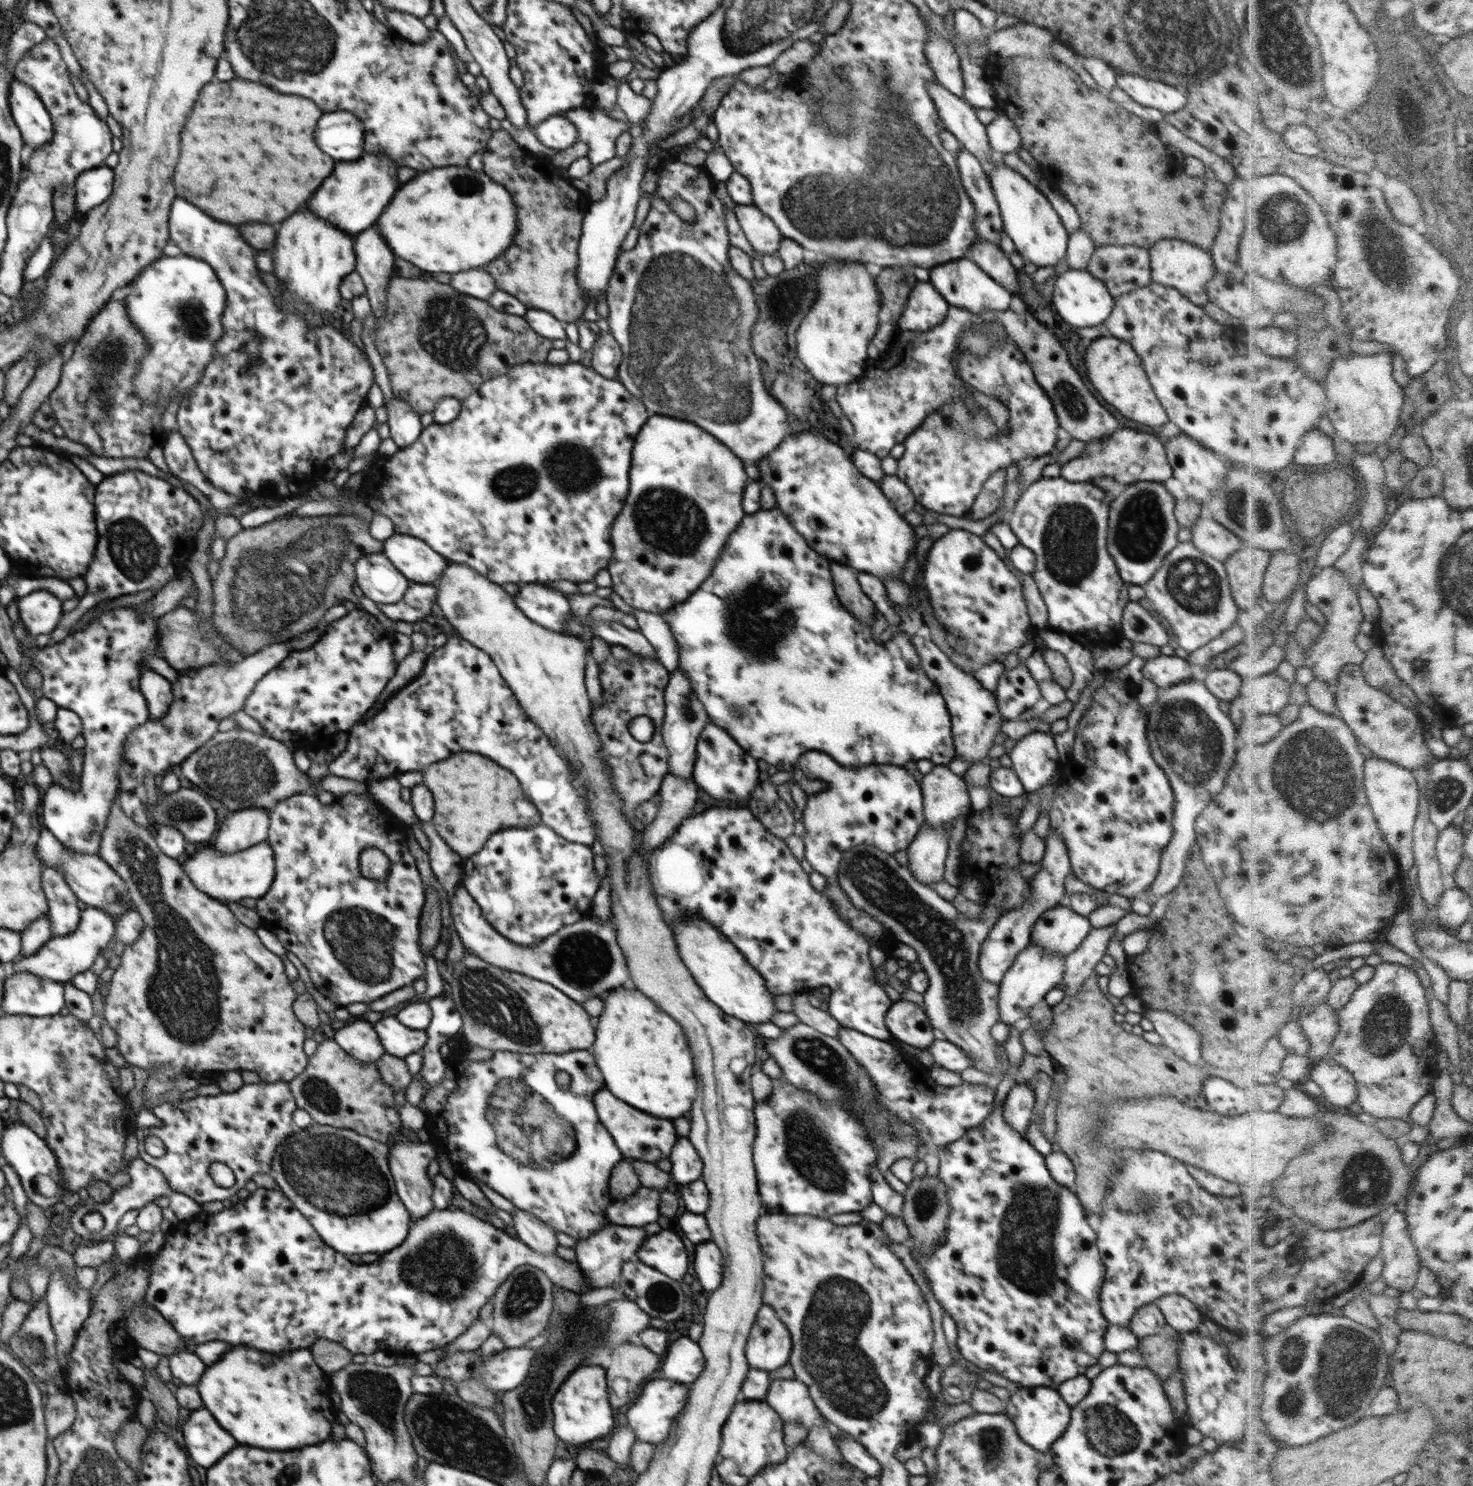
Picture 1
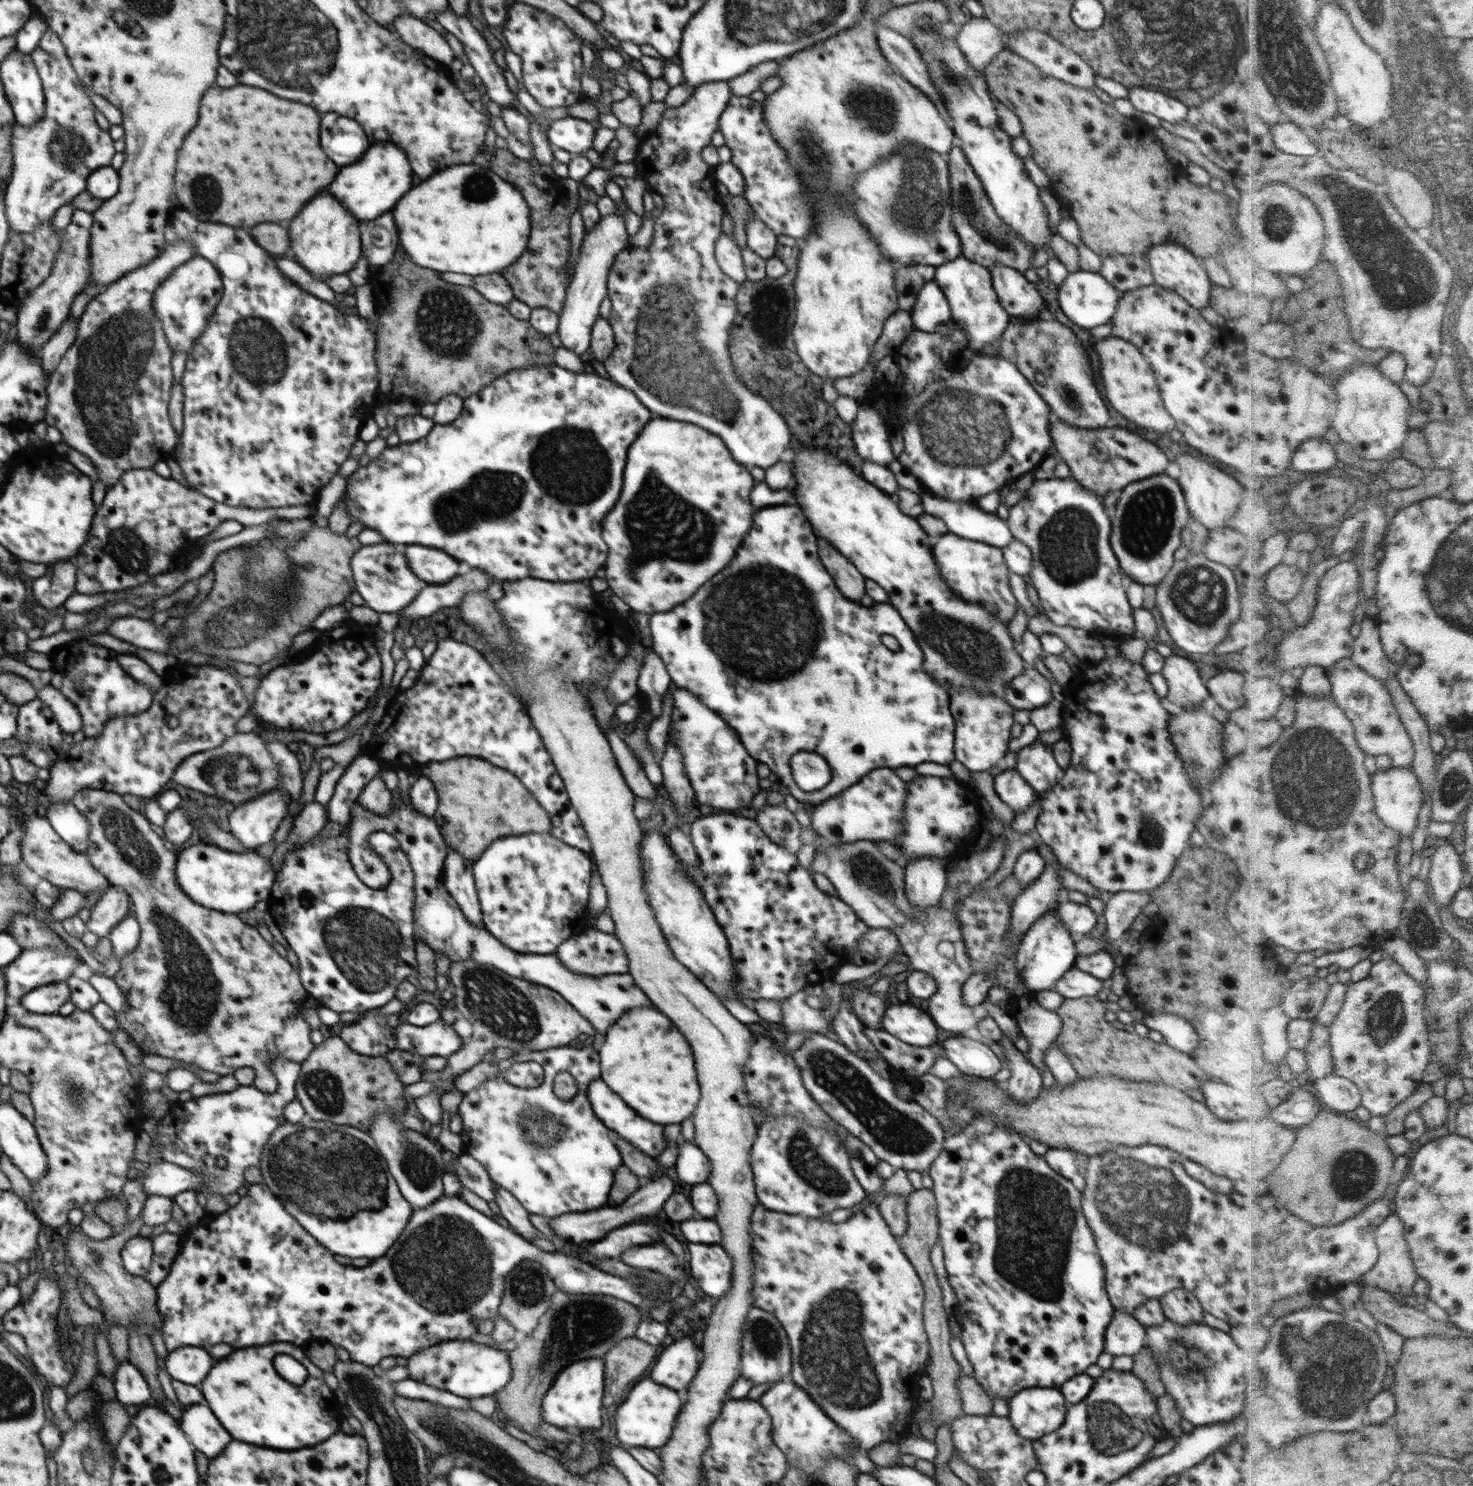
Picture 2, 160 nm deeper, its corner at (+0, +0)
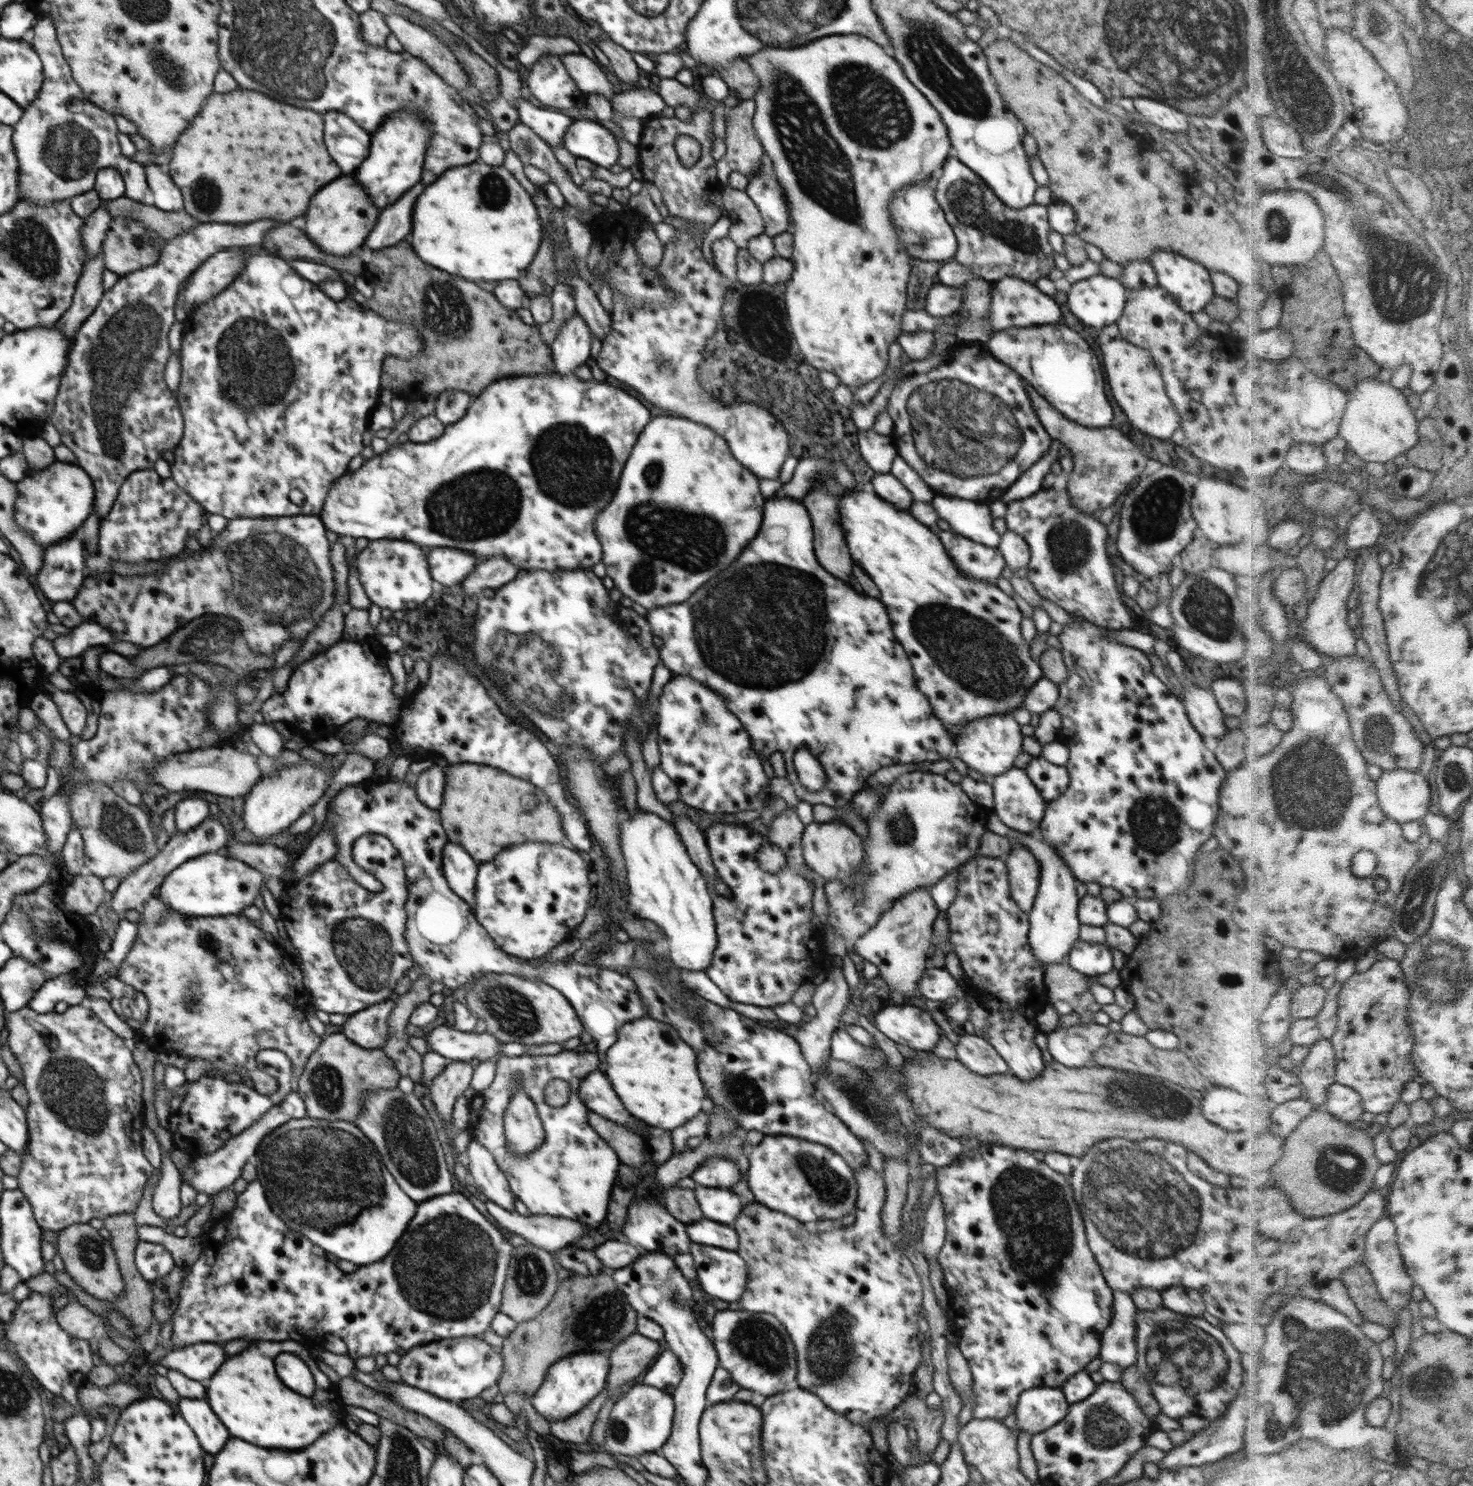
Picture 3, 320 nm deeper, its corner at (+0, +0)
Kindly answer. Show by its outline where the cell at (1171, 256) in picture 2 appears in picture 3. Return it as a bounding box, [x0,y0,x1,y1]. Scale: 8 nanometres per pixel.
[1148,249,1215,312]

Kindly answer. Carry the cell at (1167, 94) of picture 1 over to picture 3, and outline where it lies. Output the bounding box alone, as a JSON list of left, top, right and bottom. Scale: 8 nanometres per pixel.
[1134,97,1190,133]

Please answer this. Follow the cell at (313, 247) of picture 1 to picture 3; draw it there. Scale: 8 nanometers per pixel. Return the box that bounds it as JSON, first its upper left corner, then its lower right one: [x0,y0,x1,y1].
[304,176,380,258]

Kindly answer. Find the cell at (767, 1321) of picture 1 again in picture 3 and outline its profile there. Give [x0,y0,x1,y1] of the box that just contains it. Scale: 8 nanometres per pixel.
[712,1310,797,1397]

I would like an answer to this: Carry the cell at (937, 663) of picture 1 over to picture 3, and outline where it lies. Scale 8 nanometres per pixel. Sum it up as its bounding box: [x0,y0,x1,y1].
[954,712,1025,781]

